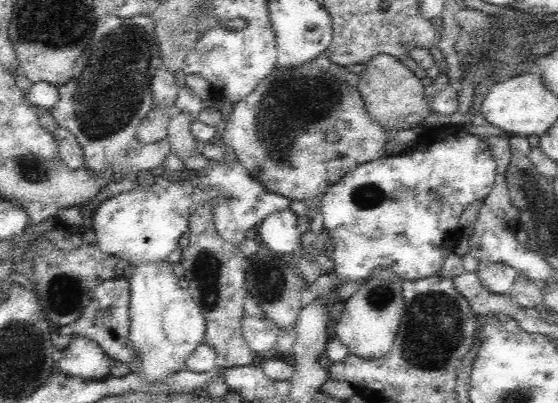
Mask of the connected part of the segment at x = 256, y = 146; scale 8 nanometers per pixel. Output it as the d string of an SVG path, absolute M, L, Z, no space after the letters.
M324 52L293 69L275 67L251 94L233 105L229 118L221 126L222 145L234 151L243 167L268 192L305 204L308 231L314 234L322 232L324 228L321 202L326 190L357 166L385 155L388 130L377 121L372 121L365 113L357 76L357 73L350 72L347 67L331 62Z

